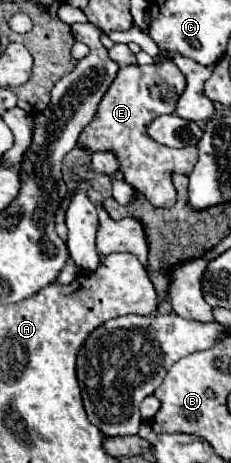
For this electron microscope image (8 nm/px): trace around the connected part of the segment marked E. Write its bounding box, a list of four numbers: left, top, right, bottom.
[77,61,197,207]

